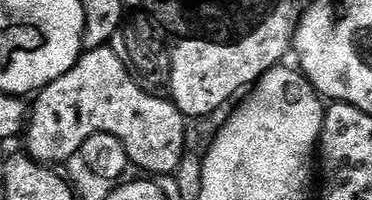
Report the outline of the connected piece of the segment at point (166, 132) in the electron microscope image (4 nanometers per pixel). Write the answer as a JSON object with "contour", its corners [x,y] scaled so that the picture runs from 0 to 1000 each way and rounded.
{"contour":[[[298,225],[218,270],[199,340],[121,430],[91,505],[70,615],[70,765],[110,820],[202,795],[220,720],[255,670],[317,680],[344,745],[352,825],[379,830],[398,880],[470,875],[495,810],[495,745],[505,730],[495,565],[449,485],[427,490],[387,455],[366,410],[347,315],[323,295]]]}

